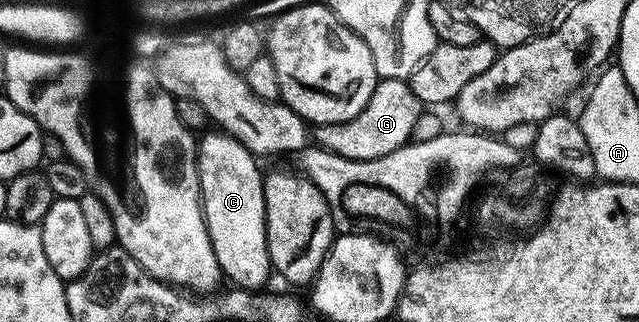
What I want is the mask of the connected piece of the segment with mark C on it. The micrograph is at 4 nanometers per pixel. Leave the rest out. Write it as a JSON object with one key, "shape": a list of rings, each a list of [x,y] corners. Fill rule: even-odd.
{"shape":[[[215,130],[210,136],[201,136],[199,140],[199,159],[201,162],[201,189],[205,205],[205,221],[209,230],[215,256],[219,258],[221,271],[229,276],[238,288],[261,290],[269,280],[269,272],[274,271],[269,257],[267,242],[267,224],[265,220],[265,176],[259,165],[258,157],[242,140],[225,130]]]}

